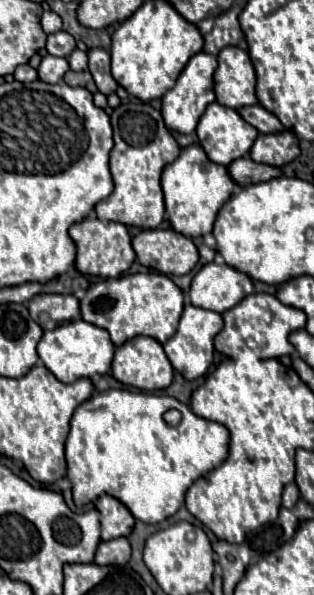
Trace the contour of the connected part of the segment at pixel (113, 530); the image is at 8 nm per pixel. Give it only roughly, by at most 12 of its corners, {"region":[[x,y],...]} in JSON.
{"region":[[111,495],[95,503],[101,513],[101,541],[129,537],[135,519]]}

